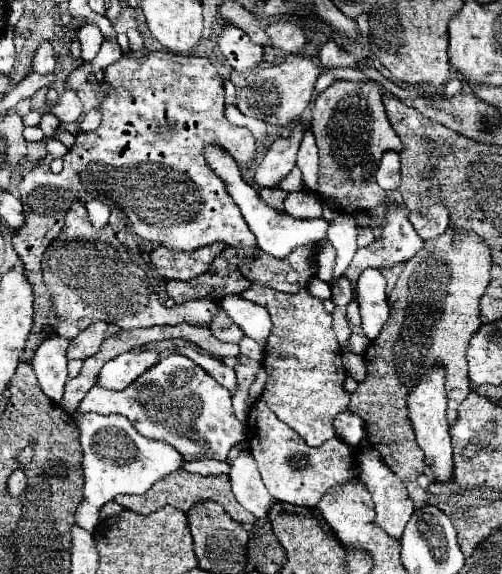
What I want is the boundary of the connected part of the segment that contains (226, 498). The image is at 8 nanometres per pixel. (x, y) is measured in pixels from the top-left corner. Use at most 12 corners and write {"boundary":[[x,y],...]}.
{"boundary":[[180,472],[144,496],[116,496],[120,506],[150,514],[170,504],[182,512],[218,502],[236,522],[256,522],[238,504],[226,474]]}

